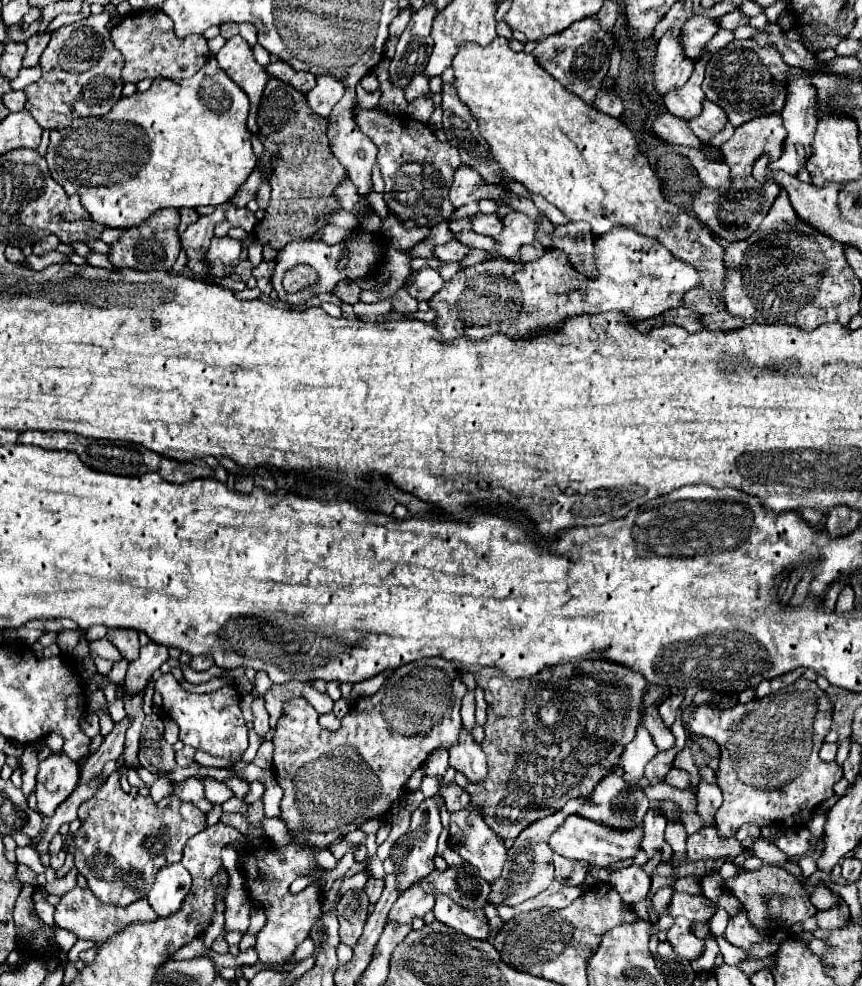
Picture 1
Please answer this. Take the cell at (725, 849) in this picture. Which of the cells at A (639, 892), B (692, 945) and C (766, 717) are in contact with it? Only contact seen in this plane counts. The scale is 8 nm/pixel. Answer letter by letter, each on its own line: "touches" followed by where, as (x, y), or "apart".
A: apart
B: apart
C: touches (720, 834)

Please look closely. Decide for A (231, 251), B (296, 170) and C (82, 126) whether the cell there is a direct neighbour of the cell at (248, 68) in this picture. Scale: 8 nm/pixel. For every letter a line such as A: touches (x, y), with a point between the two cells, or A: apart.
A: apart
B: touches (259, 105)
C: touches (240, 89)

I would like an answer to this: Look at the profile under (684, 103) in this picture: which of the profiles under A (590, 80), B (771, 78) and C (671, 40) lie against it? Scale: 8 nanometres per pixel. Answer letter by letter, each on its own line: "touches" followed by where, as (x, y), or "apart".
A: apart
B: touches (704, 76)
C: touches (684, 82)

